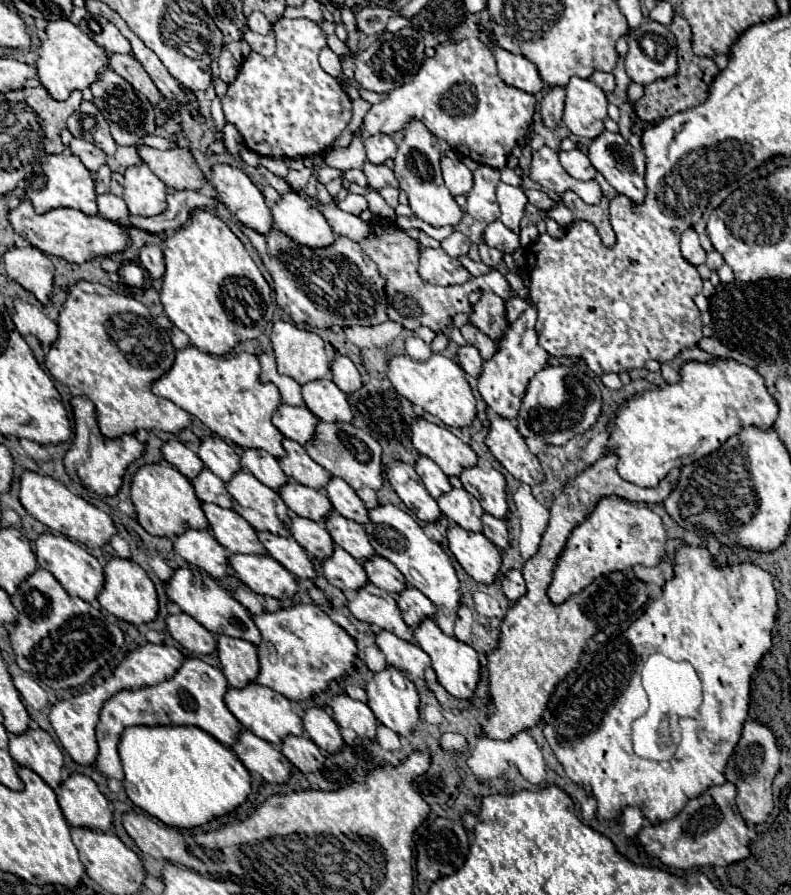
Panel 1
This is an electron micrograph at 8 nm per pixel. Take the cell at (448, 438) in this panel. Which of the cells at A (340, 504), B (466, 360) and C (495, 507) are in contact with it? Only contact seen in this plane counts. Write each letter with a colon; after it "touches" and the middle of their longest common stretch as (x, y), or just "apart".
A: apart
B: apart
C: touches (467, 467)

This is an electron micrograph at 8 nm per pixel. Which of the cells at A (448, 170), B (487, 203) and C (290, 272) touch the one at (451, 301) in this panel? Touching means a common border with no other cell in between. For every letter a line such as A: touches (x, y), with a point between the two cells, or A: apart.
A: apart
B: apart
C: touches (381, 275)

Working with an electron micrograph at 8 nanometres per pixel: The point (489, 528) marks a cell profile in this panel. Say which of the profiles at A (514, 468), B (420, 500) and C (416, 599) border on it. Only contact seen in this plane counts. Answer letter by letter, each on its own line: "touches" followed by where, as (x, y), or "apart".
A: apart
B: apart
C: apart

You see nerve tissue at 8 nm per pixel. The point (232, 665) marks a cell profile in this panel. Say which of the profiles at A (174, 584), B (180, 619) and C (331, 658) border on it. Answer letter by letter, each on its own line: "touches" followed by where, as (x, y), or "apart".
A: touches (237, 637)
B: touches (216, 643)
C: touches (258, 662)

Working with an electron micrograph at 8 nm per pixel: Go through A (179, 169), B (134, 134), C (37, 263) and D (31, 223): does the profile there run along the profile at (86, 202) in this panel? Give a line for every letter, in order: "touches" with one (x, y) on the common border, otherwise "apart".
A: apart
B: apart
C: apart
D: touches (57, 207)

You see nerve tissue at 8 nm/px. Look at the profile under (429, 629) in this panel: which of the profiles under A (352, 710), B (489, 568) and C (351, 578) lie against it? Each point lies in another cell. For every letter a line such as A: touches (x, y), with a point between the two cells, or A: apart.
A: apart
B: apart
C: apart

